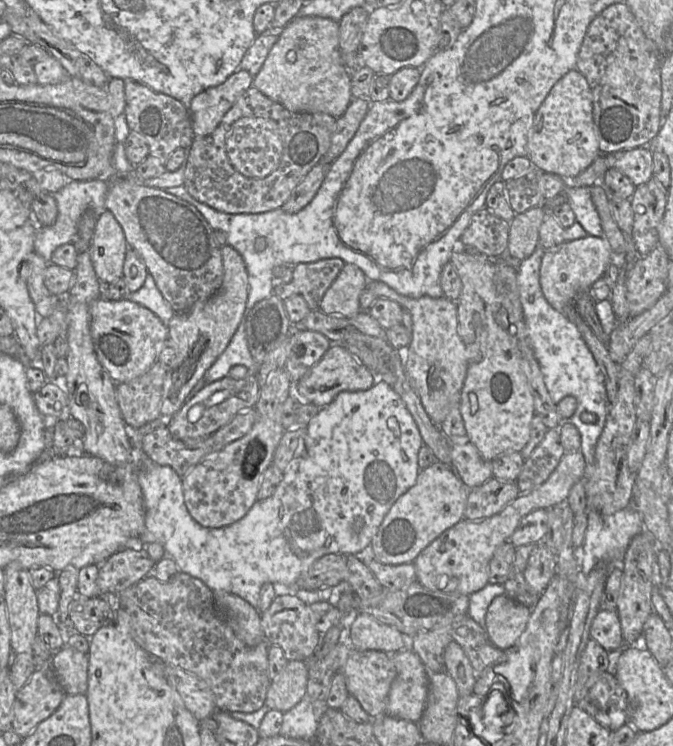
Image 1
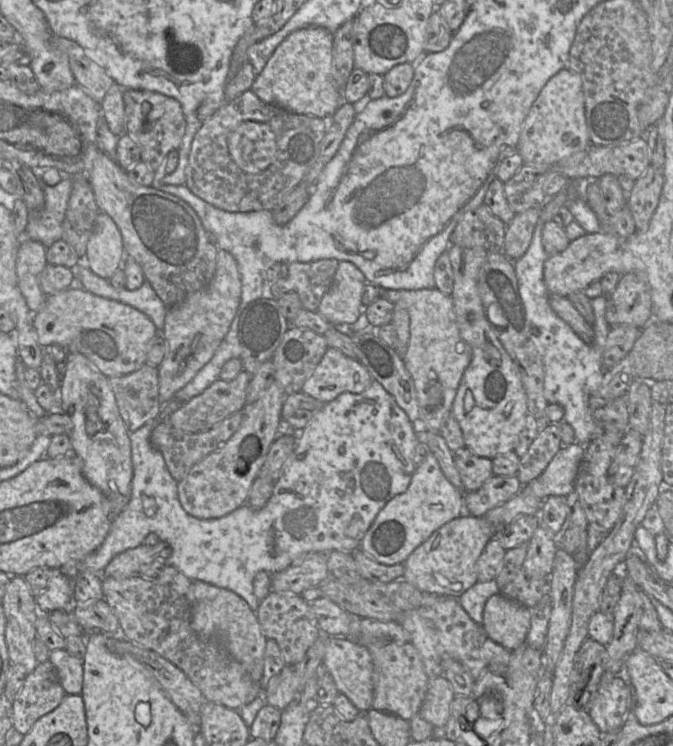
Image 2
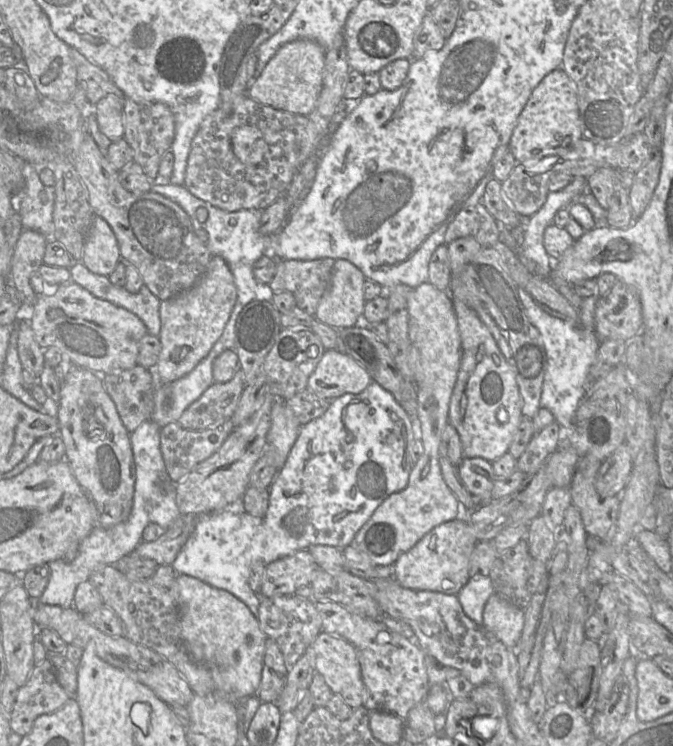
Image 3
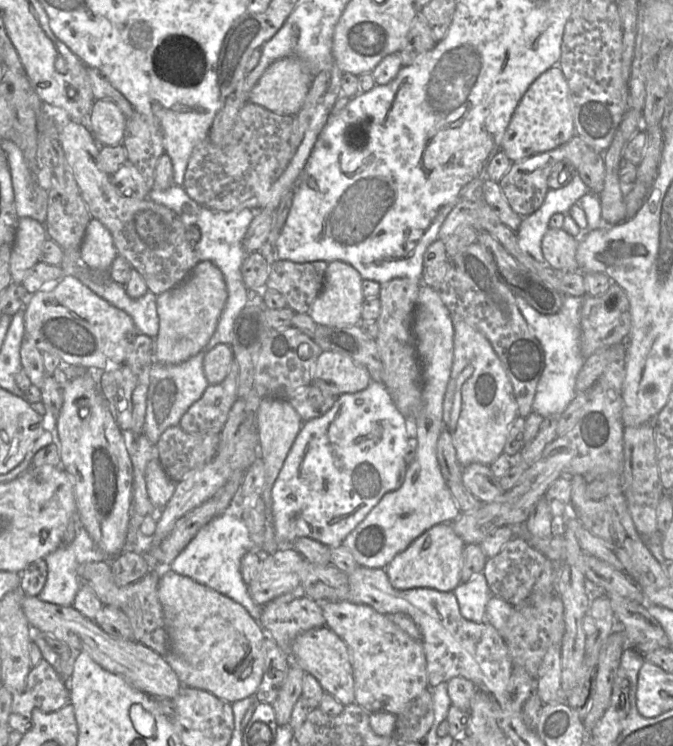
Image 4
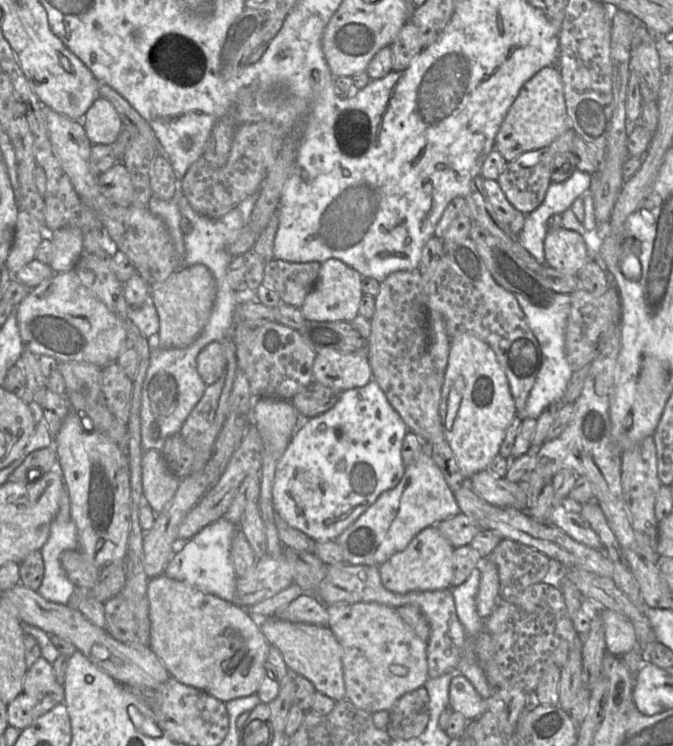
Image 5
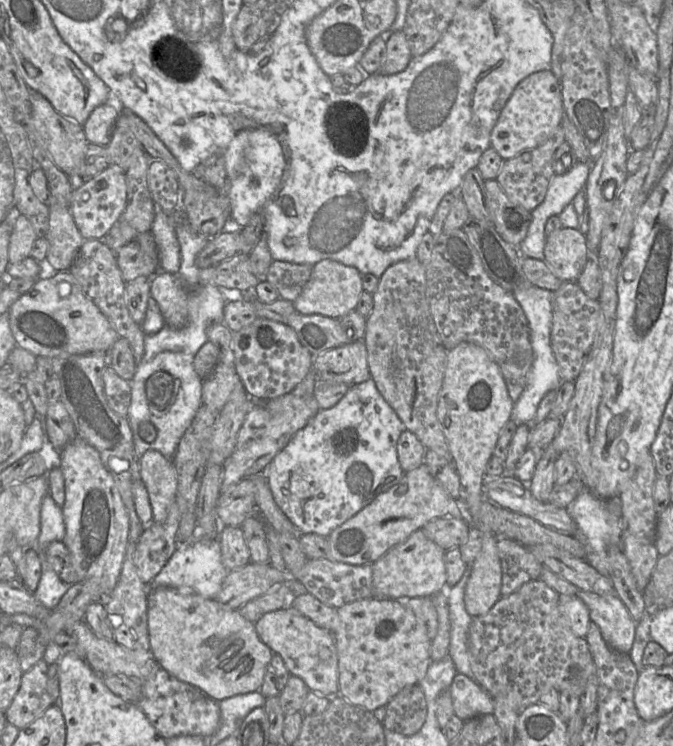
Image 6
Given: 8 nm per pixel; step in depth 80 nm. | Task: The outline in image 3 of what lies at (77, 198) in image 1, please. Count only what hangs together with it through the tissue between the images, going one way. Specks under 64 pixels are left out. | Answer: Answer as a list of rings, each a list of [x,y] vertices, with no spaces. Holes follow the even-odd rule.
[[[24,162],[22,173],[25,184],[23,188],[11,196],[11,206],[15,212],[20,215],[22,226],[24,229],[32,230],[43,234],[47,238],[51,238],[55,230],[53,222],[53,210],[55,201],[54,186],[44,185],[34,166]]]

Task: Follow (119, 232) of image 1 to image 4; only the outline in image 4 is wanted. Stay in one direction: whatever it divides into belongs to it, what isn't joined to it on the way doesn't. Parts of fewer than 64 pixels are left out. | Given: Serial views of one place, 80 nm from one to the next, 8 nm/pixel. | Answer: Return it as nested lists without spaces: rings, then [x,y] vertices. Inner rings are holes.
[[[91,218],[80,247],[80,263],[92,273],[109,273],[117,255],[110,231],[99,220]]]

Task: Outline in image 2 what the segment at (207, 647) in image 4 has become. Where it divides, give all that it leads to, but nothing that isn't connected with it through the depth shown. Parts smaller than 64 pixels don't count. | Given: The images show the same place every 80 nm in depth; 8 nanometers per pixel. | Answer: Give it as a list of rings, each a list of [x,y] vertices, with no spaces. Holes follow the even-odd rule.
[[[193,580],[188,592],[191,605],[191,628],[203,638],[216,638],[228,654],[239,662],[255,682],[263,676],[267,638],[263,635],[256,613],[234,592],[199,580]]]

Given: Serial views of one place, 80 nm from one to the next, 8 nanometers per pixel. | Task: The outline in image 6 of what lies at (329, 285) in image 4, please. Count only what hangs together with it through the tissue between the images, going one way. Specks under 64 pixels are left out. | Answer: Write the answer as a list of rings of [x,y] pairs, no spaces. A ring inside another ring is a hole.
[[[325,259],[313,265],[310,279],[293,305],[295,311],[302,315],[321,315],[337,319],[356,311],[362,292],[362,274],[355,267]]]

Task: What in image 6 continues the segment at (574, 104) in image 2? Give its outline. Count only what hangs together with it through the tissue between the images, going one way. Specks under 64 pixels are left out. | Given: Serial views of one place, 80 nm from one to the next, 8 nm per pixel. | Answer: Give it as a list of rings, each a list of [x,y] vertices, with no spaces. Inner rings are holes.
[[[551,70],[538,71],[519,82],[513,90],[491,131],[490,145],[503,160],[511,159],[546,141],[561,127],[563,116],[560,80]]]

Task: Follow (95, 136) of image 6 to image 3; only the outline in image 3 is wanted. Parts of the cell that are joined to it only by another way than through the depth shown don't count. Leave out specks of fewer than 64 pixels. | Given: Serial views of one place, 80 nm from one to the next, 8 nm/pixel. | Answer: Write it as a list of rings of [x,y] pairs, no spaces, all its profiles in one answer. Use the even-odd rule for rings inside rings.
[[[106,95],[93,106],[100,131],[112,142],[124,137],[124,99]]]

